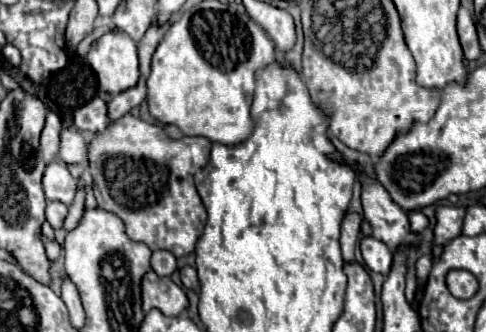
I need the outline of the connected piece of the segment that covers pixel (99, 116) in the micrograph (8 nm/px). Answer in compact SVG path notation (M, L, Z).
M98 96L74 112L74 126L78 130L102 132L108 124L110 124L110 118L108 118L106 102L100 100Z

